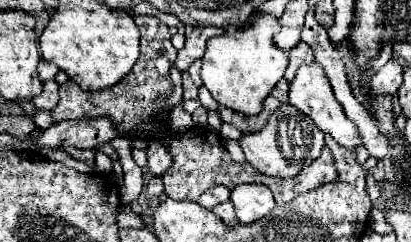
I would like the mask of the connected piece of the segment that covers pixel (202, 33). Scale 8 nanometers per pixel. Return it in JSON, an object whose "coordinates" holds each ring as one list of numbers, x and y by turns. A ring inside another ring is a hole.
{"coordinates":[[203,26,203,28,193,28,193,32,185,38,185,46,179,50,179,56,175,60,175,66,185,72,193,60,201,58,203,52,205,52,205,42,211,38,211,36,217,36,217,34,223,34,223,30,219,28,213,28,213,26]]}

